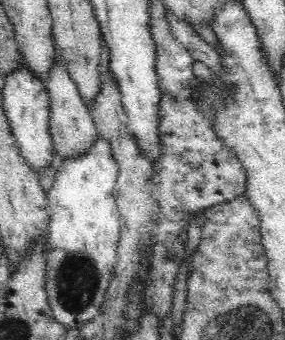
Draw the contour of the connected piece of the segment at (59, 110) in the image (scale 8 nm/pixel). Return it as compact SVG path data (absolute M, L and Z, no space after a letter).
M54 41L54 51L56 51L55 63L49 71L48 78L45 79L45 87L49 96L49 135L51 136L53 147L63 159L77 157L84 154L95 145L99 137L98 130L94 124L90 109L83 103L82 96L79 95L78 87L66 70L66 63L63 62L57 43Z

